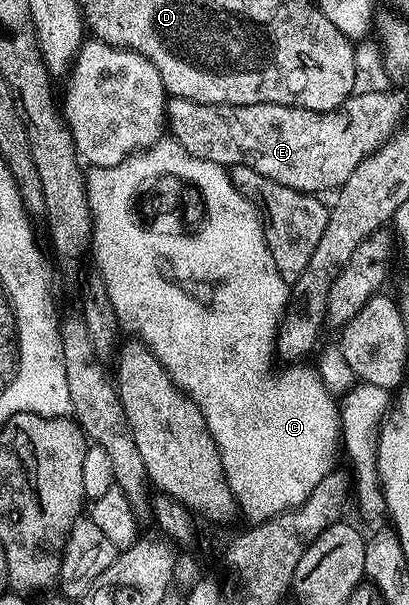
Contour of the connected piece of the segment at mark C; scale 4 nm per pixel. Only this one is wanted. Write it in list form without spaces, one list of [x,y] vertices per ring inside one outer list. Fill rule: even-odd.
[[[163,137],[154,143],[153,146],[147,148],[144,152],[139,152],[136,155],[132,155],[120,163],[120,165],[112,165],[111,167],[90,167],[88,174],[85,176],[86,182],[86,197],[90,202],[90,213],[94,216],[94,234],[92,236],[92,242],[94,242],[94,263],[98,266],[97,274],[100,276],[103,285],[108,289],[108,297],[112,301],[112,309],[116,309],[116,317],[118,318],[119,324],[123,328],[126,327],[131,331],[131,336],[137,337],[141,342],[145,343],[149,347],[151,353],[157,357],[160,361],[160,365],[164,365],[166,372],[174,378],[174,384],[185,391],[193,403],[198,406],[200,413],[204,417],[204,421],[208,425],[208,429],[212,433],[212,437],[216,441],[218,446],[218,452],[222,458],[222,471],[226,475],[228,485],[232,489],[234,494],[234,500],[238,503],[238,510],[244,516],[247,515],[250,518],[251,524],[263,523],[268,521],[272,517],[276,517],[280,513],[292,510],[293,507],[299,507],[301,503],[306,500],[307,497],[312,493],[312,489],[316,489],[316,485],[320,485],[320,481],[327,478],[331,474],[330,472],[330,453],[335,445],[339,444],[340,432],[339,432],[339,404],[336,402],[335,396],[331,395],[330,392],[326,391],[321,382],[318,380],[317,370],[311,369],[310,371],[306,365],[290,365],[285,368],[286,373],[282,373],[273,379],[272,376],[268,375],[270,369],[270,357],[271,359],[275,356],[274,349],[274,338],[278,336],[278,327],[282,323],[282,314],[286,308],[286,302],[290,296],[290,289],[288,284],[280,277],[280,271],[276,269],[276,261],[272,261],[272,249],[268,249],[268,241],[266,240],[266,228],[263,224],[261,214],[257,207],[255,207],[252,201],[248,201],[239,191],[236,189],[236,185],[232,185],[230,180],[230,173],[227,168],[222,167],[218,163],[212,161],[204,161],[200,157],[192,157],[192,153],[188,153],[188,149],[184,149],[179,145],[172,137]]]

